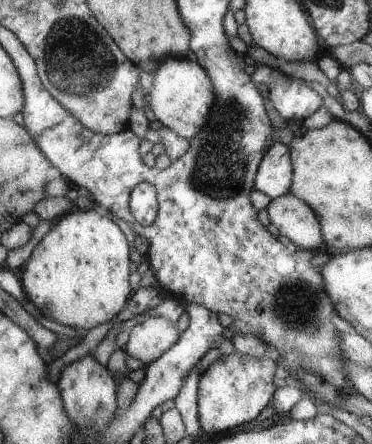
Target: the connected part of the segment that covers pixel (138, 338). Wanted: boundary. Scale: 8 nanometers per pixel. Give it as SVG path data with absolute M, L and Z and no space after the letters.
M151 316L133 327L125 350L129 356L141 360L147 367L177 345L181 336L176 321L165 316Z

